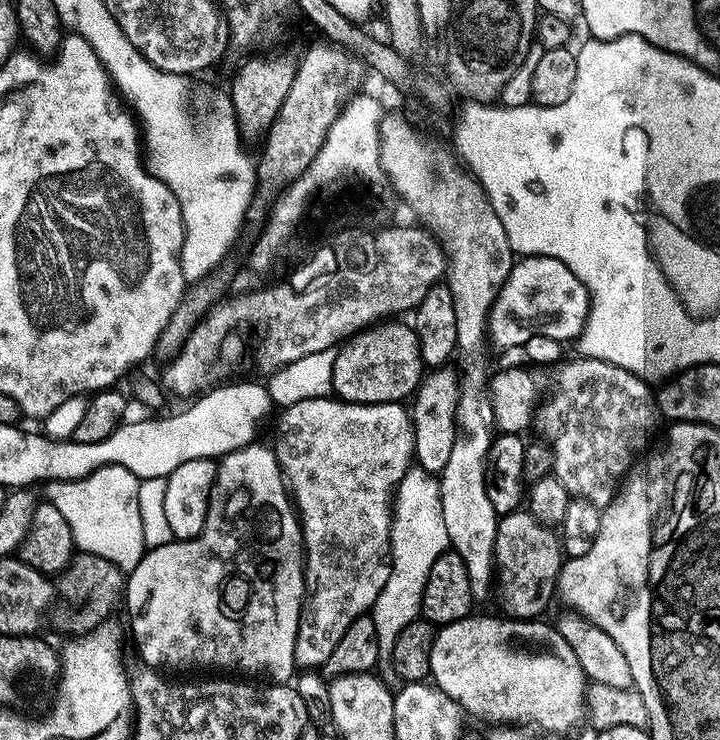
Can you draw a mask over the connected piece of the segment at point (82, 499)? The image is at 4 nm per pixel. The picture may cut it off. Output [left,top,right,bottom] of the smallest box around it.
[66,467,145,574]

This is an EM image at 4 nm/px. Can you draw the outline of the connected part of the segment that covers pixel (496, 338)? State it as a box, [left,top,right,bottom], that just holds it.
[486,256,588,349]

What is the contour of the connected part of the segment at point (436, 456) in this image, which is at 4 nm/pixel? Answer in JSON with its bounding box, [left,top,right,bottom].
[410,366,461,474]

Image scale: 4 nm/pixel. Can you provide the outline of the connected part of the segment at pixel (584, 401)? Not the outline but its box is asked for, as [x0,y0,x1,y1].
[534,356,658,510]

